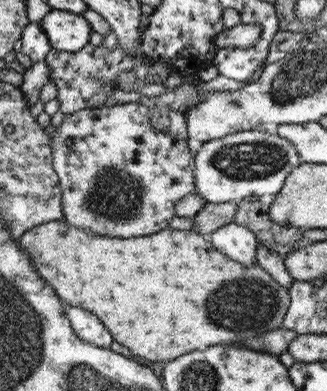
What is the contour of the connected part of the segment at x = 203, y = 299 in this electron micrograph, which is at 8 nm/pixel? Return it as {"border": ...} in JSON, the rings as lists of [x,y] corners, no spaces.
{"border":[[[61,220],[34,226],[18,242],[35,266],[35,272],[65,306],[79,306],[95,314],[113,340],[128,348],[138,360],[163,364],[201,346],[230,344],[278,329],[289,307],[288,290],[279,286],[263,268],[230,260],[193,230],[167,227],[145,236],[117,238],[85,232]]]}

